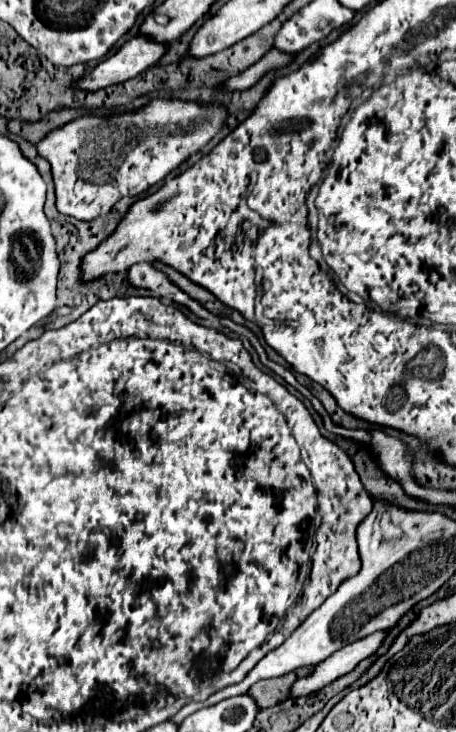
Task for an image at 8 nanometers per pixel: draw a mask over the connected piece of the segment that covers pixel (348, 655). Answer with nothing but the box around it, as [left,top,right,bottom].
[290,632,386,698]

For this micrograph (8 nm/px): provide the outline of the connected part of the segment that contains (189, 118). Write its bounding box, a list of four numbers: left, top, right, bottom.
[36,100,224,220]

